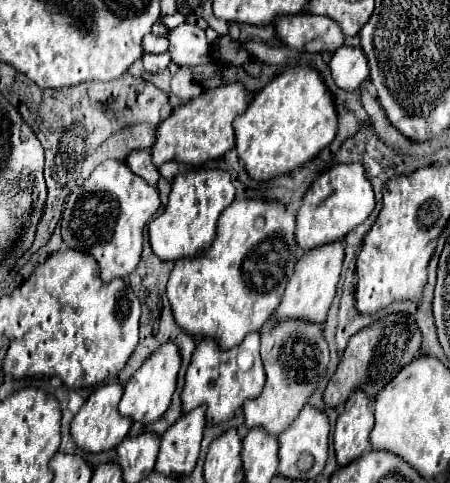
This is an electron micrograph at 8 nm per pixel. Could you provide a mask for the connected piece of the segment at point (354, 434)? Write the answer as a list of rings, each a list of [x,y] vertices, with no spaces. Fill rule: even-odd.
[[[362,390],[352,394],[336,420],[334,428],[334,450],[340,466],[350,464],[370,448],[370,432],[374,428],[372,402]]]

